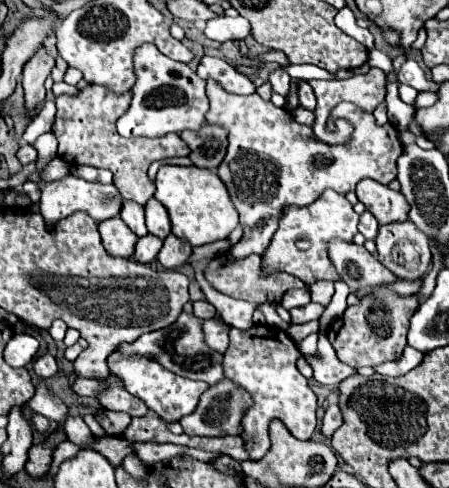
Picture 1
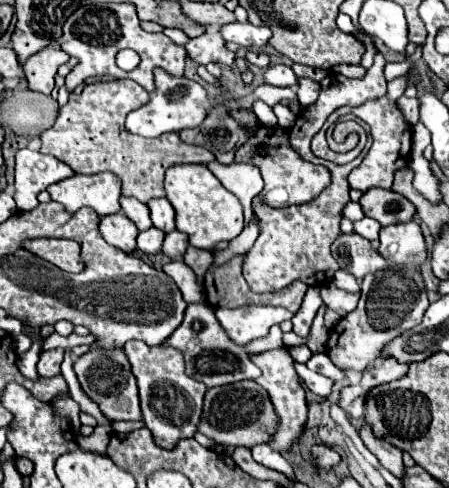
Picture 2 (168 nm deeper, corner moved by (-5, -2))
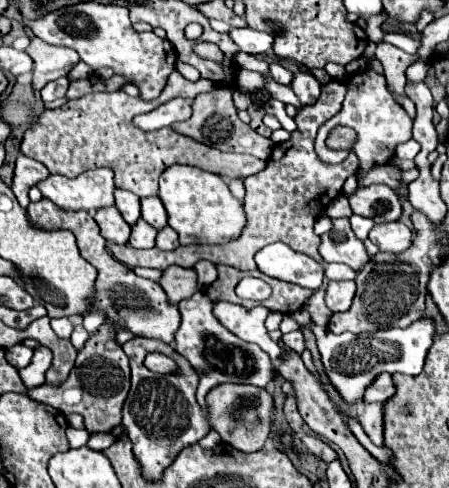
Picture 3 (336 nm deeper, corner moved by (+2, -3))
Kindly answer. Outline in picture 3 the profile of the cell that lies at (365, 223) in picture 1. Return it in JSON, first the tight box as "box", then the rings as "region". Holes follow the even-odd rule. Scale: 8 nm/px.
{"box":[351,216,373,240],"region":[[[351,216],[351,228],[353,228],[353,232],[361,238],[361,240],[367,240],[367,234],[369,234],[369,230],[373,228],[373,220],[365,220],[363,216]]]}

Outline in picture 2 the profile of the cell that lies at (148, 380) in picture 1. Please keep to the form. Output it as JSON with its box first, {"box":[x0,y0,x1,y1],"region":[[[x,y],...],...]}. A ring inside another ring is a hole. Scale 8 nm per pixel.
{"box":[124,341,206,447],"region":[[[128,341],[124,353],[132,365],[132,373],[140,389],[142,421],[152,431],[156,443],[170,447],[176,439],[192,437],[202,413],[202,399],[206,393],[204,383],[194,381],[184,373],[184,359],[172,347],[150,347],[140,341]]]}

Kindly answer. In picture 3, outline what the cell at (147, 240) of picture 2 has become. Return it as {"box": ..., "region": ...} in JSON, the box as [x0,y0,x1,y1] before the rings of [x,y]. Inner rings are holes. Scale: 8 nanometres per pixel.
{"box":[129,218,157,248],"region":[[[139,218],[139,220],[133,224],[129,244],[131,244],[133,248],[153,248],[153,246],[155,246],[155,236],[157,236],[157,230],[155,230],[153,226],[149,226],[143,218]]]}

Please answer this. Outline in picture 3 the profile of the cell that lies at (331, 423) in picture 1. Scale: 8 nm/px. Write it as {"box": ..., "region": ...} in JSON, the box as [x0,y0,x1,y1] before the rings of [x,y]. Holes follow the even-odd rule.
{"box":[365,374,395,404],"region":[[[381,374],[377,378],[377,382],[373,382],[365,394],[365,404],[369,404],[369,400],[389,400],[391,394],[395,394],[395,384],[391,380],[391,374]]]}

